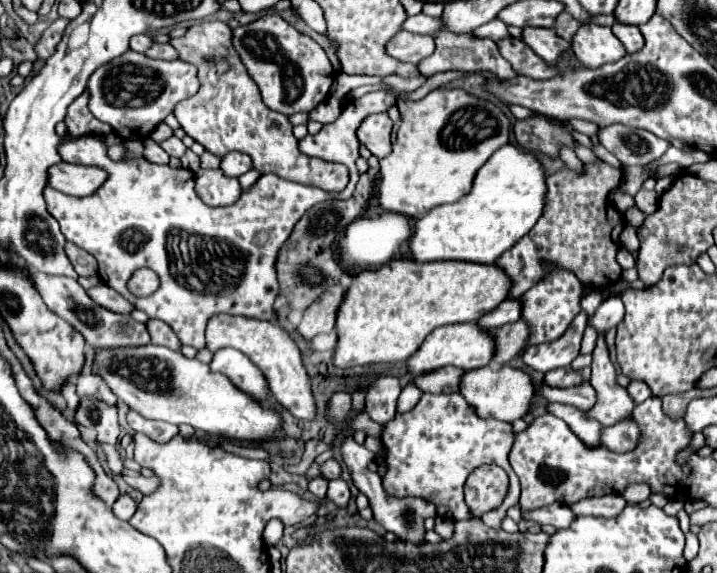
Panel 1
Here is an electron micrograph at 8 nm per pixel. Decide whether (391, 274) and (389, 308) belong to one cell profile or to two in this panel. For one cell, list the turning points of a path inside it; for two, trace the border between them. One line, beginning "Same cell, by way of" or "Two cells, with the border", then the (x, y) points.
Same cell, by way of (395, 291)

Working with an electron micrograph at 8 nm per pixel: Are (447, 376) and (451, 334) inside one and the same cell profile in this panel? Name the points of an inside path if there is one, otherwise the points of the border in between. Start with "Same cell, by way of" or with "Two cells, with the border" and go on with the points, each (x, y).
Two cells, with the border (412, 379), (418, 375), (426, 374), (428, 371), (435, 371), (447, 366), (458, 367), (459, 370), (464, 370), (465, 372)

